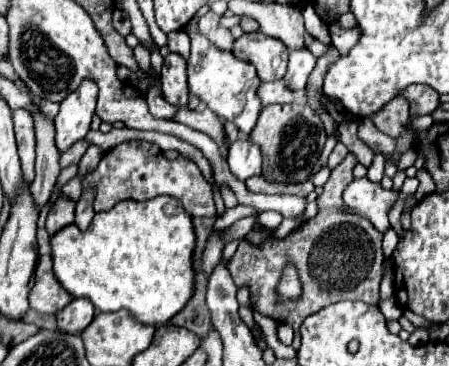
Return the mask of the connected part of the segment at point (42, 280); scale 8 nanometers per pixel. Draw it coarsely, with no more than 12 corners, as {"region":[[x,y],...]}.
{"region":[[51,256],[39,258],[29,304],[57,314],[73,296],[53,276]]}

